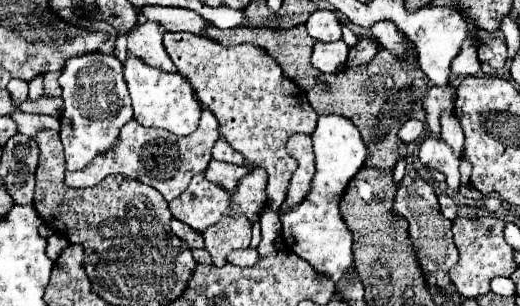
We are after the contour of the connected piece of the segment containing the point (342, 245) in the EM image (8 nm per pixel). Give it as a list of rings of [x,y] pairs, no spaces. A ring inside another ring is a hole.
[[[329,114],[319,116],[317,130],[313,134],[313,152],[317,154],[317,172],[313,178],[313,188],[297,208],[291,208],[287,214],[281,214],[283,240],[285,246],[303,260],[307,260],[317,274],[331,278],[337,290],[337,284],[343,276],[347,276],[353,262],[353,238],[351,232],[345,228],[345,222],[341,220],[339,202],[349,182],[365,162],[365,144],[359,136],[357,126],[349,118]]]

